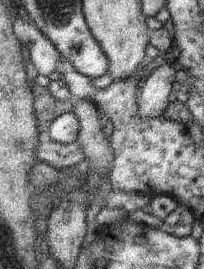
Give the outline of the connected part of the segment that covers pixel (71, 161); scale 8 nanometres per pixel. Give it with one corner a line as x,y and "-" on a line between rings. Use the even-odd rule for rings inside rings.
48,133
42,134
41,145
37,149
40,161
60,170
66,170
72,166
86,164
84,148
80,142
62,145
49,137

